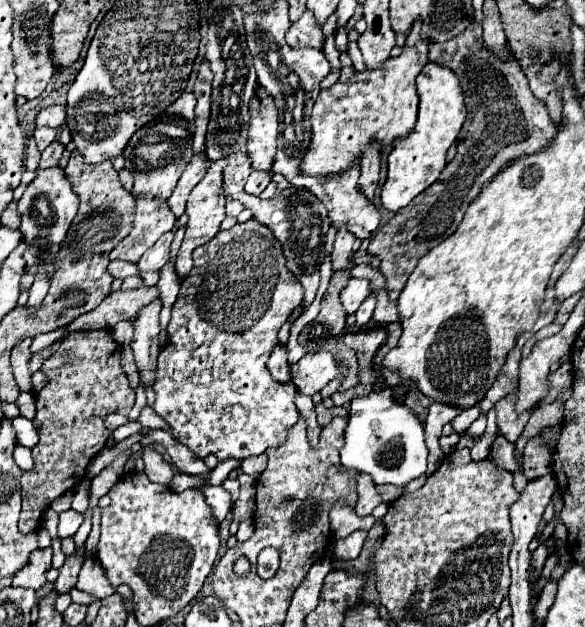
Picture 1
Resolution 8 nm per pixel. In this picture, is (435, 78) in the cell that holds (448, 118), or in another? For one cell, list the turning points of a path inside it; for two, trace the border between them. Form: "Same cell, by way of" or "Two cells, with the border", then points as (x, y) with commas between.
Same cell, by way of (453, 111)

